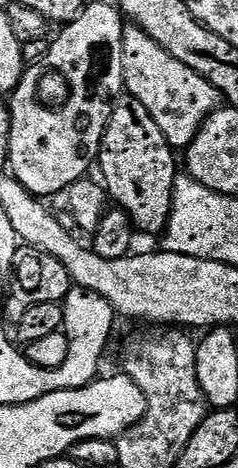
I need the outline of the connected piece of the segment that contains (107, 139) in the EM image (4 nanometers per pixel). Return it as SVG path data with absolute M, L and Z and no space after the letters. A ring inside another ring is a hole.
M130 96L116 98L111 119L105 128L103 143L99 149L97 170L103 173L101 181L107 188L108 199L118 209L124 210L128 214L131 218L131 225L136 231L144 230L145 233L156 234L156 236L162 235L166 231L177 177L175 158L177 158L176 151L171 149L165 136L161 136L161 128L157 128L153 116L149 116L149 112L145 112L145 104L141 104L141 100Z

